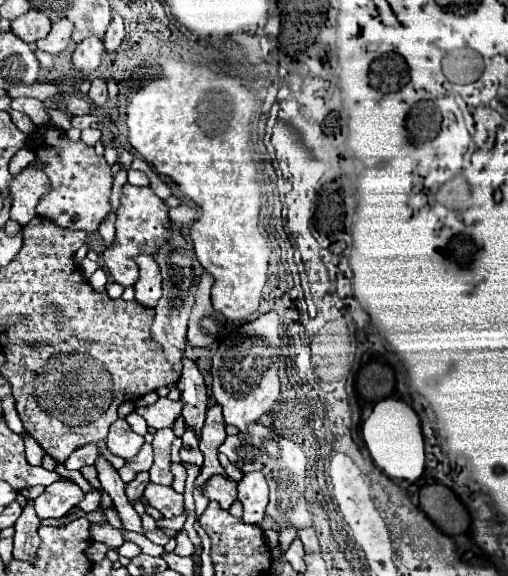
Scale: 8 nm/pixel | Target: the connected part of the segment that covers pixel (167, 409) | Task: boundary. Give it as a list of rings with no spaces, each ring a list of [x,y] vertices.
[[[165,397],[165,399],[159,399],[153,405],[137,407],[135,413],[139,413],[147,421],[149,427],[163,429],[163,427],[173,427],[173,421],[181,415],[181,407],[183,407],[181,401],[169,401]]]

